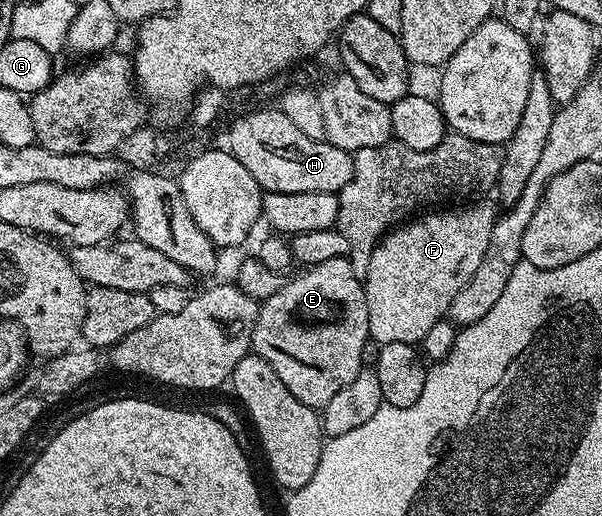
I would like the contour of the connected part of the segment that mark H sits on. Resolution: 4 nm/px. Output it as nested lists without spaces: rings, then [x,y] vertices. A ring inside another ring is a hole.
[[[279,107],[273,109],[253,109],[242,117],[237,117],[229,125],[229,142],[227,142],[229,154],[247,171],[251,171],[251,179],[259,183],[265,193],[294,193],[295,191],[327,191],[328,193],[340,193],[343,187],[353,177],[353,154],[345,149],[335,147],[329,141],[319,139],[307,139],[287,115]]]

